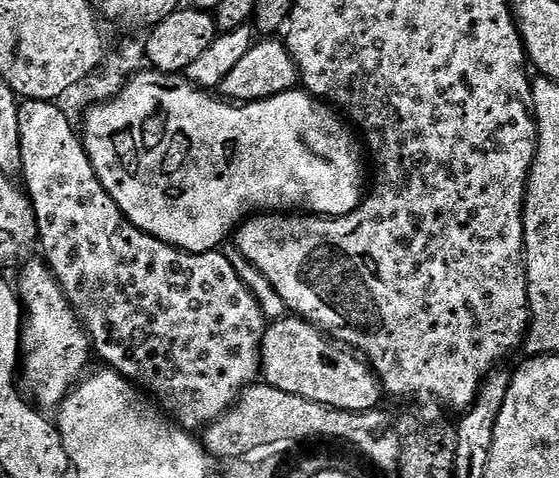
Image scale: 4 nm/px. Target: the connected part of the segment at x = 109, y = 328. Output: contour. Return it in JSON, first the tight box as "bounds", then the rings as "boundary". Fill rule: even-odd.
{"bounds":[19,99,268,432],"boundary":[[[27,99],[19,102],[20,109],[20,153],[22,154],[21,182],[24,190],[30,196],[30,203],[34,207],[34,216],[38,226],[38,243],[41,258],[49,267],[60,289],[65,293],[72,310],[78,315],[79,321],[85,327],[93,348],[93,354],[103,359],[109,370],[117,371],[125,379],[130,380],[135,387],[141,389],[173,422],[184,431],[201,432],[222,416],[228,408],[237,401],[243,389],[251,386],[259,378],[262,365],[262,338],[268,326],[268,320],[260,309],[256,297],[240,281],[236,269],[228,265],[228,261],[218,251],[179,251],[171,243],[160,241],[155,235],[141,231],[135,223],[130,222],[122,214],[122,210],[108,197],[104,185],[96,177],[90,159],[86,156],[86,149],[82,145],[79,132],[70,124],[70,119],[58,108],[57,102],[49,99]]]}

